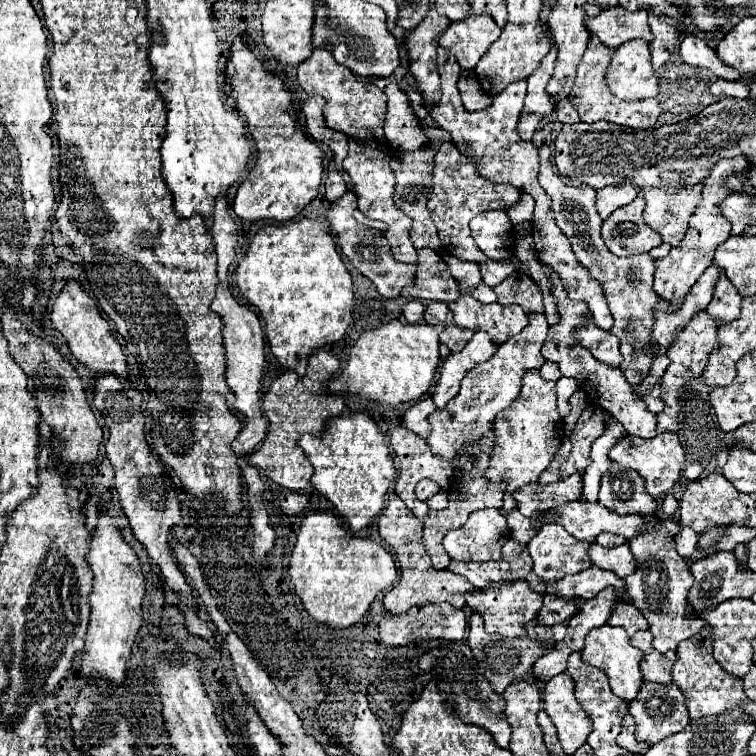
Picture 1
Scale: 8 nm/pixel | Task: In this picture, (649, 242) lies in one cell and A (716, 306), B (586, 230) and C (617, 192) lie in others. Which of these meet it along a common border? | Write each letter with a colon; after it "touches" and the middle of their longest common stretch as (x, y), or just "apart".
A: apart
B: touches (613, 252)
C: touches (621, 206)

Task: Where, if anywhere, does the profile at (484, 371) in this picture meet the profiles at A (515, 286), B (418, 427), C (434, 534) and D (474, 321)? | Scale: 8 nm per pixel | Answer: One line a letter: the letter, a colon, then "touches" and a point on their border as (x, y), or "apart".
A: touches (535, 311)
B: touches (430, 425)
C: touches (469, 441)
D: touches (517, 332)

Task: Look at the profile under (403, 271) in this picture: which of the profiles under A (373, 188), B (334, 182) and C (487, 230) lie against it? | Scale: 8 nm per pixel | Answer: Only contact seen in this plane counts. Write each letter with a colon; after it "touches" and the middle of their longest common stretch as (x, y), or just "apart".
A: touches (392, 253)
B: touches (340, 197)
C: apart

